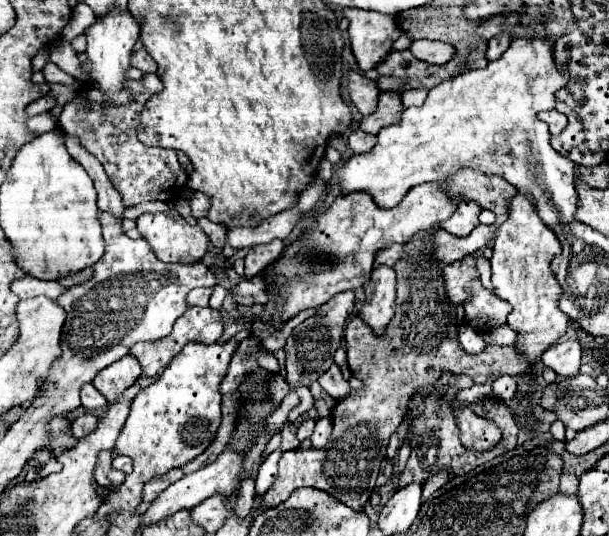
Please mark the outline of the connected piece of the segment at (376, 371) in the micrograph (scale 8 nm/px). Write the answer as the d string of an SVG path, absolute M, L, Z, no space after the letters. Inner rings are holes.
M433 229L421 231L409 241L413 253L407 259L397 261L397 301L395 317L381 335L375 335L369 325L355 315L345 331L347 341L347 363L351 375L363 381L363 387L351 391L349 397L339 399L331 413L333 433L325 449L293 449L285 451L279 459L279 475L271 489L265 493L263 505L275 507L283 503L295 489L315 487L331 493L341 503L363 509L369 501L375 479L385 459L385 449L391 433L399 427L407 413L407 403L415 391L429 389L439 379L439 371L461 371L475 383L485 383L491 373L519 375L531 365L515 347L489 345L479 355L467 355L459 349L457 341L457 319L455 305L445 297L441 279L441 263L429 259L427 239Z

